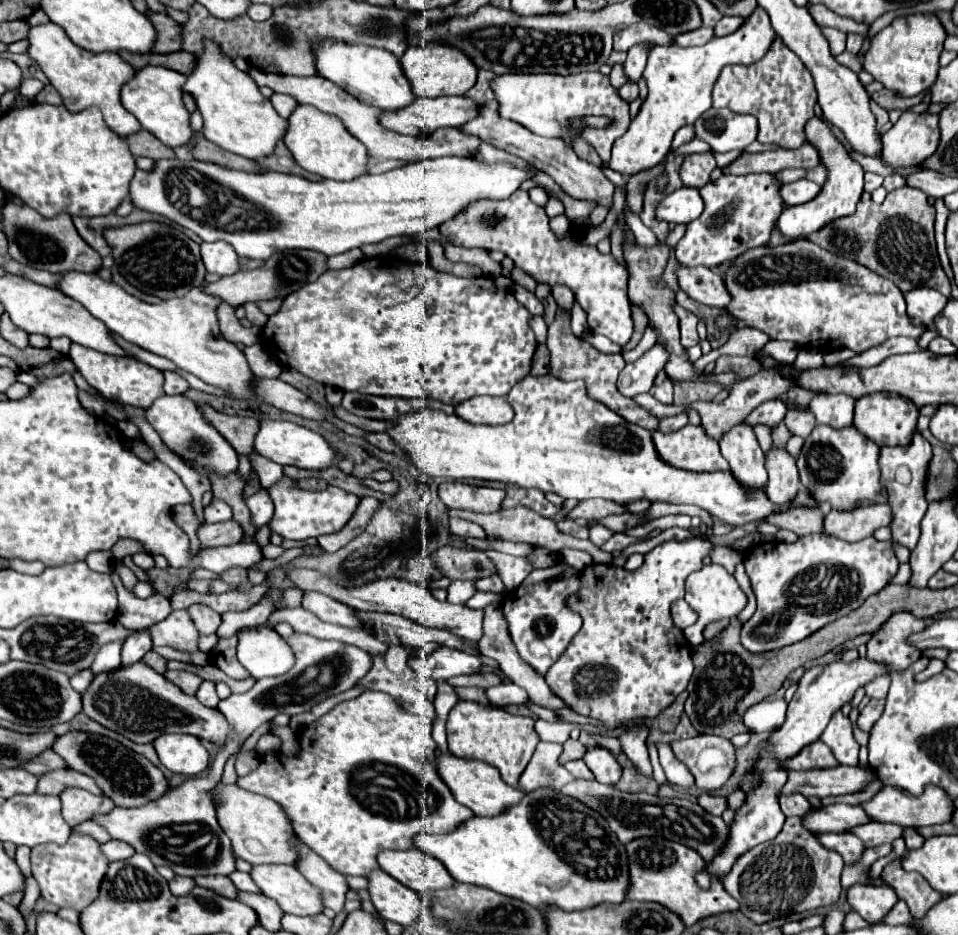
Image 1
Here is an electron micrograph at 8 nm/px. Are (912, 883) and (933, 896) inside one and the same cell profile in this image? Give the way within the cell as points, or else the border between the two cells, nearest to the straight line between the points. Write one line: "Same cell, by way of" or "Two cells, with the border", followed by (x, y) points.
Same cell, by way of (927, 905)

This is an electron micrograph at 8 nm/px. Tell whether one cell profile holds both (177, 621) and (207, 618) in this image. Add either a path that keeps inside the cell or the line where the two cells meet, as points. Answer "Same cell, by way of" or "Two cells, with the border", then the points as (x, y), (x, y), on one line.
Two cells, with the border (188, 609), (188, 612), (190, 613), (190, 616), (192, 617), (192, 620), (194, 621), (196, 628), (198, 629), (199, 635)

